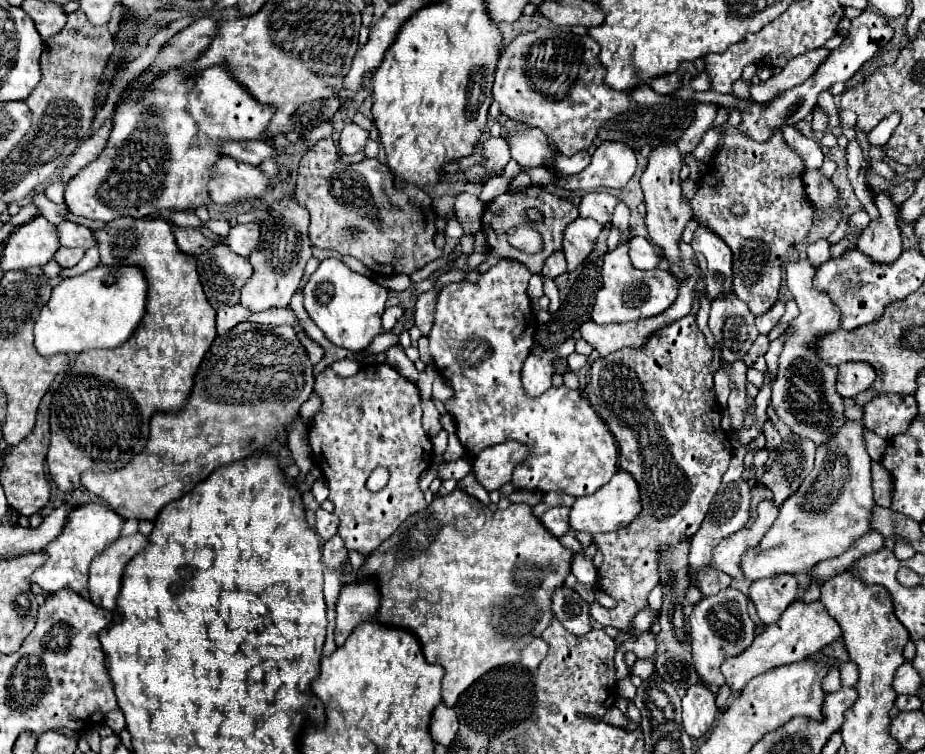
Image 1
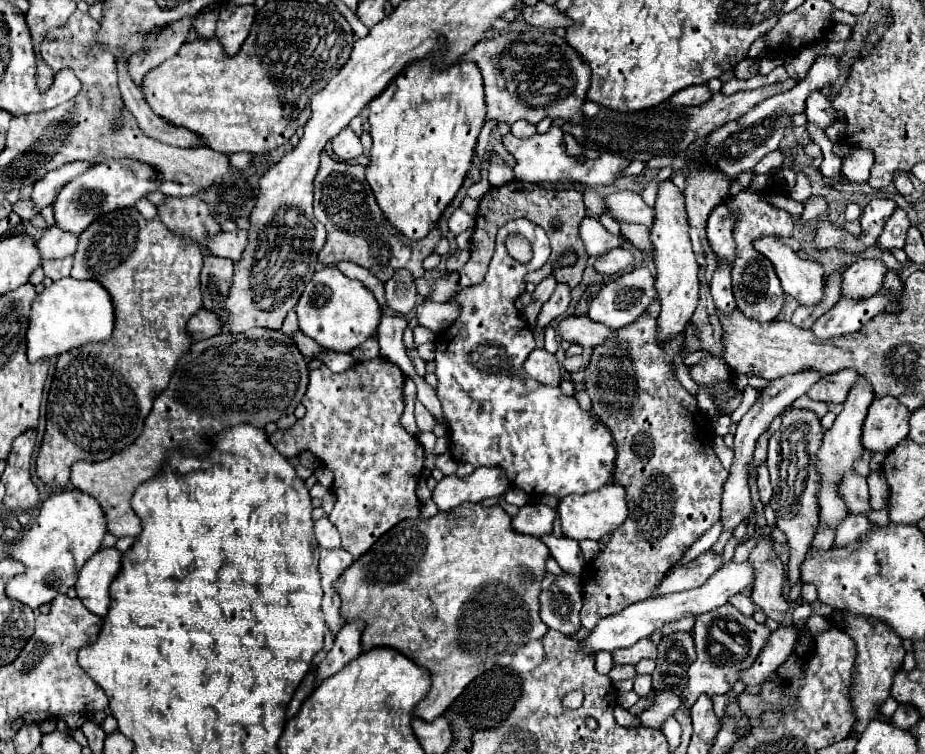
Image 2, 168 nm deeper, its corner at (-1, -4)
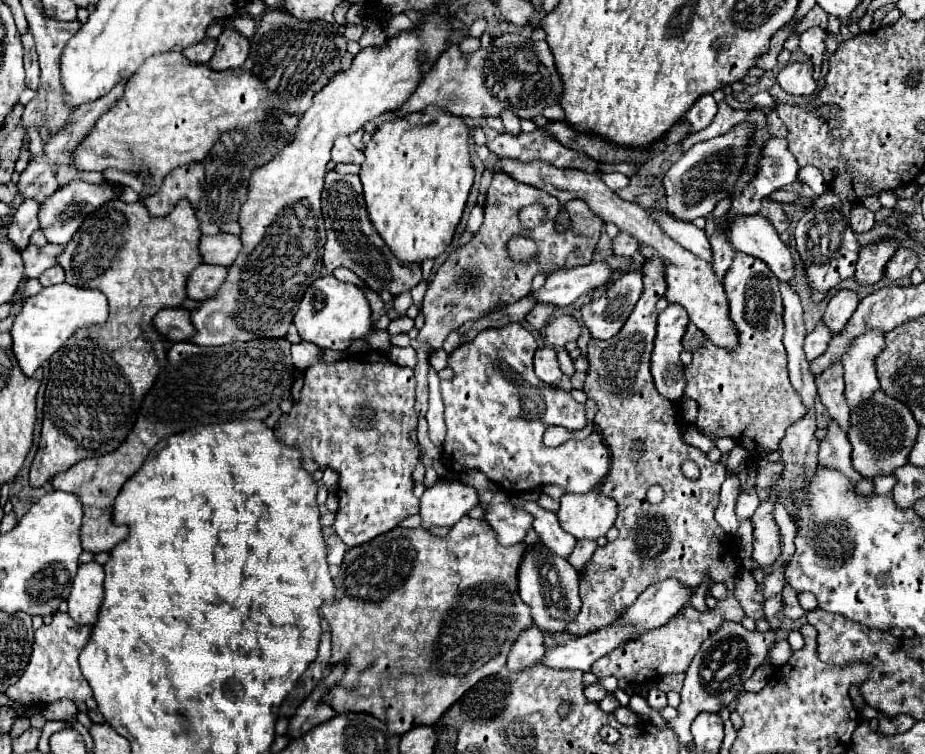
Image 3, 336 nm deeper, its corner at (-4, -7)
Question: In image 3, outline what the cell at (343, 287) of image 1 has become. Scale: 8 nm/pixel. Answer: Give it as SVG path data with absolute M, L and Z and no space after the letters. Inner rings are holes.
M334 276L318 278L308 286L292 322L298 328L302 340L312 342L320 348L340 350L340 352L344 352L356 338L372 330L370 306L364 294L354 284L340 282Z

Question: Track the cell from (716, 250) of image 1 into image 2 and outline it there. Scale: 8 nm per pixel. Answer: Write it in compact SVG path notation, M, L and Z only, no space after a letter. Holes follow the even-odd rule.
M721 203L709 215L707 239L717 259L725 261L729 267L733 267L735 261L735 241L731 231L733 231L733 215L727 209L727 205Z

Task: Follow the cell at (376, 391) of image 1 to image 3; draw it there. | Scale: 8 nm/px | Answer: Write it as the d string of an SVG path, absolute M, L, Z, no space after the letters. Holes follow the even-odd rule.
M376 350L360 352L332 364L320 362L306 370L298 404L292 406L288 414L282 414L274 426L280 440L302 452L304 470L316 472L326 466L340 474L340 508L334 528L346 546L364 544L418 512L418 498L412 494L412 470L420 462L420 454L410 440L418 420L414 412L414 384L412 368L398 366L390 362L384 352Z

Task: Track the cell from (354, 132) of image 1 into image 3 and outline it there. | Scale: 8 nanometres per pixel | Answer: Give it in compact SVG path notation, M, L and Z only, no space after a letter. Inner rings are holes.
M340 136L336 142L334 142L334 148L332 148L332 162L340 164L362 164L364 162L364 152L362 150L356 150L348 136Z

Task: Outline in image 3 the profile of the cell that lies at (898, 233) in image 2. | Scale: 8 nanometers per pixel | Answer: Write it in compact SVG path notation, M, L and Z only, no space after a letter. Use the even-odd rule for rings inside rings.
M880 240L876 244L862 248L858 262L856 262L854 280L860 286L870 286L870 284L876 284L878 280L882 280L884 266L892 258L894 252L896 252L894 240Z

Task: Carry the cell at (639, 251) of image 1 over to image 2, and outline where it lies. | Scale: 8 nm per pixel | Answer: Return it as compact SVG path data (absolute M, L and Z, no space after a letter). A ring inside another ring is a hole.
M617 247L617 249L611 249L609 253L597 257L595 269L601 275L615 275L615 273L625 271L627 267L633 267L633 263L635 263L633 253L627 251L627 249L623 249L623 247Z

